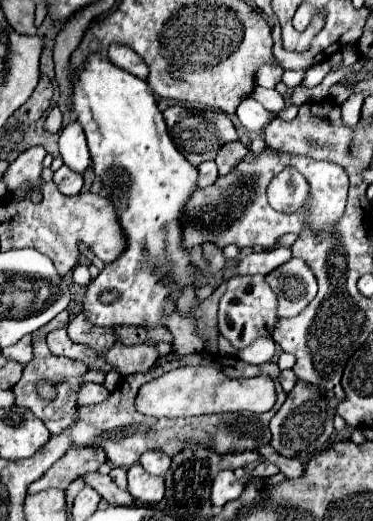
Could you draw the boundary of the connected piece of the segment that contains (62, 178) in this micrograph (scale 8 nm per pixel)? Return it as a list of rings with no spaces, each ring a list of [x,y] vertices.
[[[63,165],[59,171],[55,171],[53,183],[57,185],[57,189],[63,195],[77,195],[83,187],[83,177],[79,173],[75,173],[73,169],[69,169],[67,165]]]

